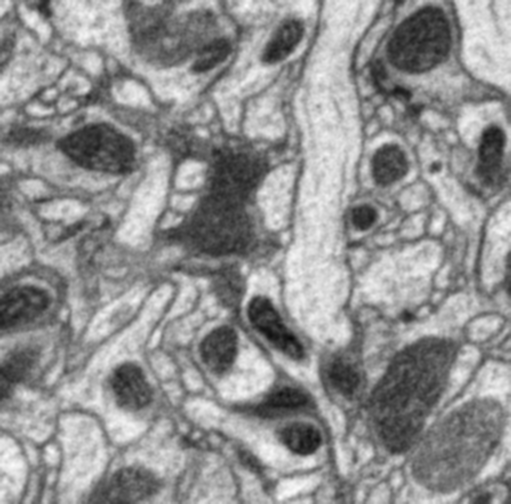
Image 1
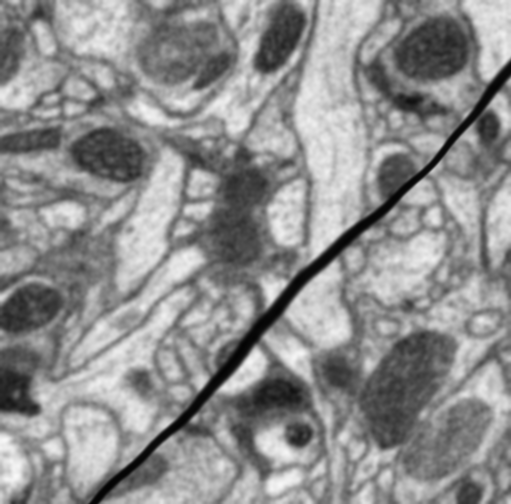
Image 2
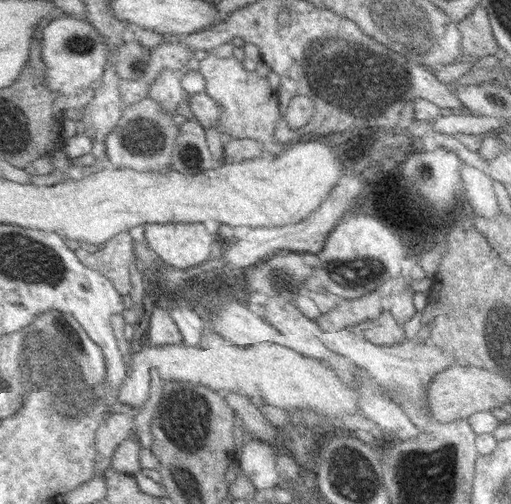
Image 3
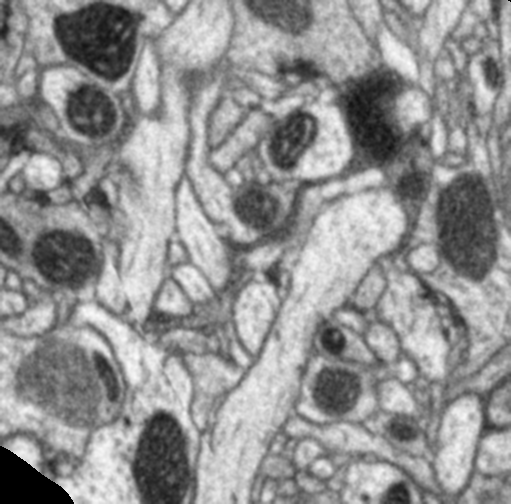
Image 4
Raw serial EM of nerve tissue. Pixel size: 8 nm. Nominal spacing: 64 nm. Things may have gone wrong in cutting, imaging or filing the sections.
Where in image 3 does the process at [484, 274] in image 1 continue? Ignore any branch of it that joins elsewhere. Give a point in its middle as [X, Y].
[172, 12]

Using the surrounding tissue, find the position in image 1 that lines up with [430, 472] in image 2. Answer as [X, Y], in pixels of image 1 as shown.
[443, 477]

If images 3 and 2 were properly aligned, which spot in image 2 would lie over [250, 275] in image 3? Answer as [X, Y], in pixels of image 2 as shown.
[244, 277]

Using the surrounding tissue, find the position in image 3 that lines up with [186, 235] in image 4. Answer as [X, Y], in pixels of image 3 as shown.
[232, 335]

